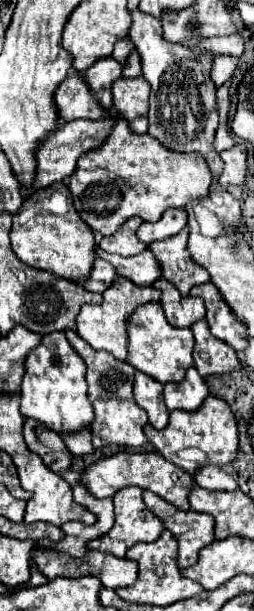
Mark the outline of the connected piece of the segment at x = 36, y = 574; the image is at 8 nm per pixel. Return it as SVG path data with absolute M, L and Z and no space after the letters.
M32 550L32 552L30 552L31 577L23 587L38 586L48 582L48 579L39 572L34 563L34 552L36 552L36 550Z

